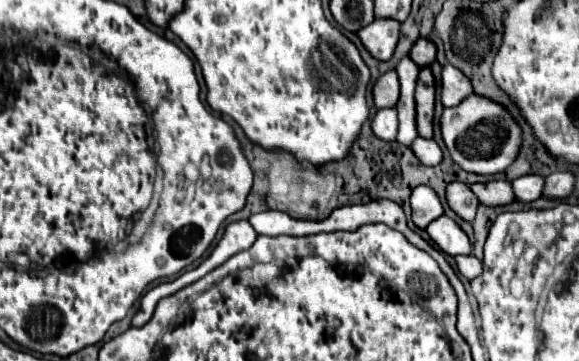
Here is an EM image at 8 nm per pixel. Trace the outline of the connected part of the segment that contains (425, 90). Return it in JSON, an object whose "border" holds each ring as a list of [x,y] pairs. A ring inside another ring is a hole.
{"border":[[[424,67],[418,77],[416,89],[416,105],[418,105],[418,133],[424,139],[432,139],[434,135],[434,103],[436,103],[436,81],[430,67]]]}

